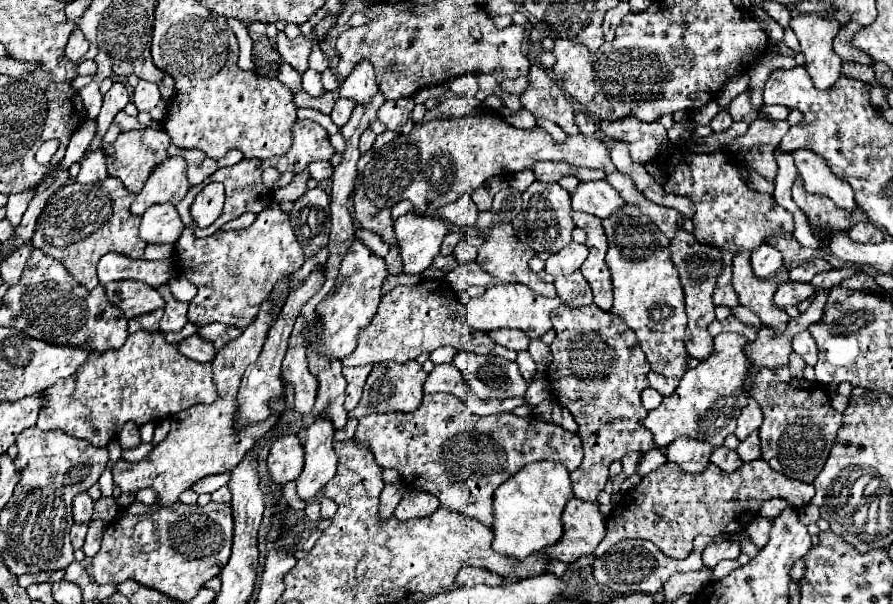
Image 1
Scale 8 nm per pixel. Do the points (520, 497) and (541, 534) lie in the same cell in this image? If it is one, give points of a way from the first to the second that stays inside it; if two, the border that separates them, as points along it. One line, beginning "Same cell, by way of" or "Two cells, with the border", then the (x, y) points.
Same cell, by way of (528, 517)

